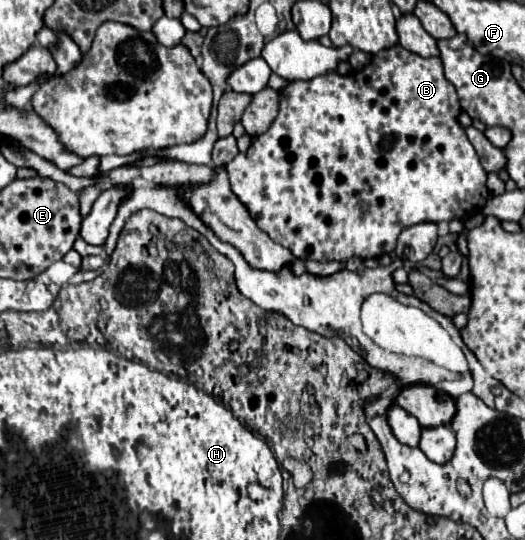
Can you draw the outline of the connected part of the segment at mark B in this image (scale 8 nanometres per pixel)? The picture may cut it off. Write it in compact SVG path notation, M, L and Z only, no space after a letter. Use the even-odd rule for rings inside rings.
M393 46L389 50L381 50L373 56L373 62L365 66L365 70L341 76L337 72L323 74L307 82L291 82L287 88L281 90L281 110L275 118L273 126L251 140L247 152L241 152L227 164L227 174L231 180L233 194L241 200L241 204L249 210L255 224L277 244L289 248L301 260L317 260L329 262L339 260L345 262L353 256L359 258L379 258L381 254L393 252L397 244L397 236L401 230L421 224L421 222L451 222L457 218L467 216L473 210L479 210L489 200L487 190L487 172L481 170L481 162L477 162L477 154L471 142L465 138L465 130L457 122L457 114L461 112L455 86L443 74L441 58L421 58L403 46Z

